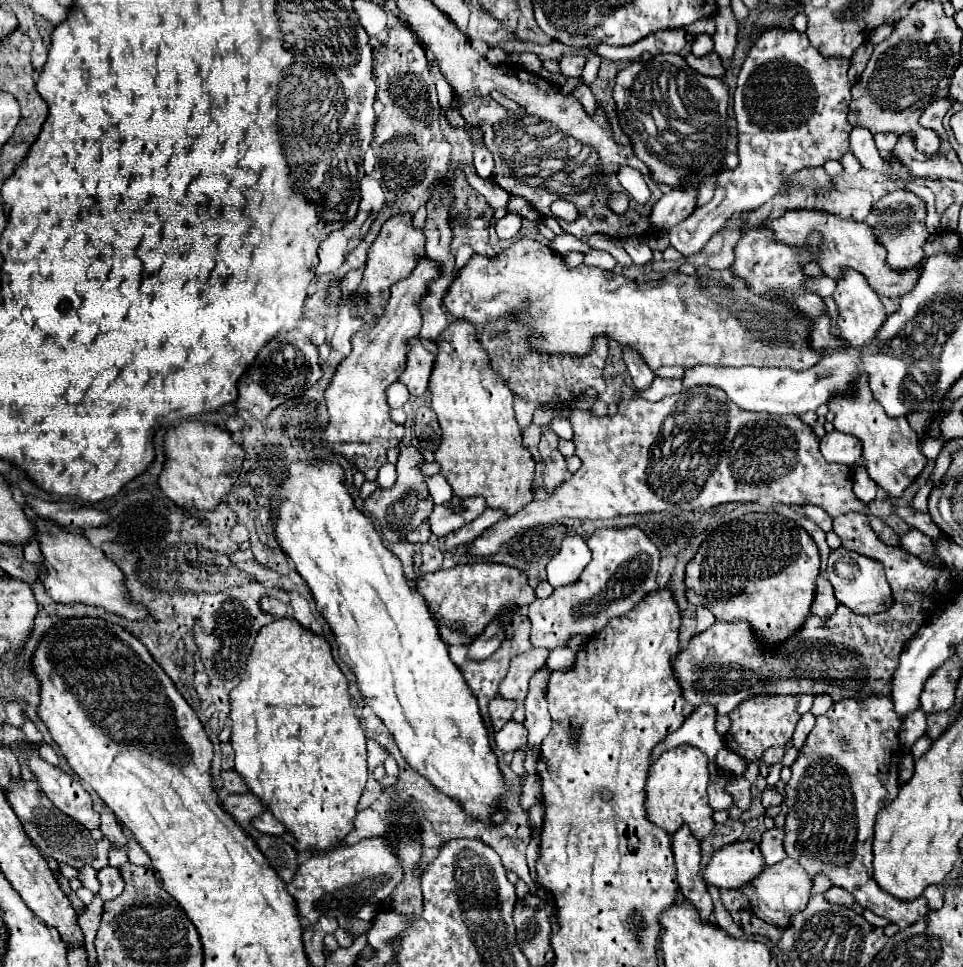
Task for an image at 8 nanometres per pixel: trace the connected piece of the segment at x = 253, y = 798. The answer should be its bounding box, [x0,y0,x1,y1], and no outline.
[222,792,266,830]

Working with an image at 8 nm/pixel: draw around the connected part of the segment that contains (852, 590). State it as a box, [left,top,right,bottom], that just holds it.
[828,548,892,614]

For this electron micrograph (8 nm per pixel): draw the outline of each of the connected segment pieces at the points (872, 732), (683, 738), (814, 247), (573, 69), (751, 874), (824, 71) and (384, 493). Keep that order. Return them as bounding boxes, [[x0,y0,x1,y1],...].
[[784,696,928,924],[654,702,726,762],[732,226,846,354],[560,56,586,78],[702,840,766,890],[670,28,852,258],[364,446,432,542]]

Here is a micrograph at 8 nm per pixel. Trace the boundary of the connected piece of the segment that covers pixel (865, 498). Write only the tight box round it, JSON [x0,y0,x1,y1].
[854,466,876,504]

